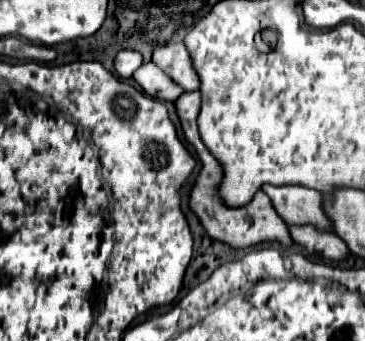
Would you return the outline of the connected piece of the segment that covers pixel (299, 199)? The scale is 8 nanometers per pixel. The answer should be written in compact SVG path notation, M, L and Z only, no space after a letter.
M263 186L273 208L287 224L315 224L333 232L333 222L323 208L323 194L305 186Z

